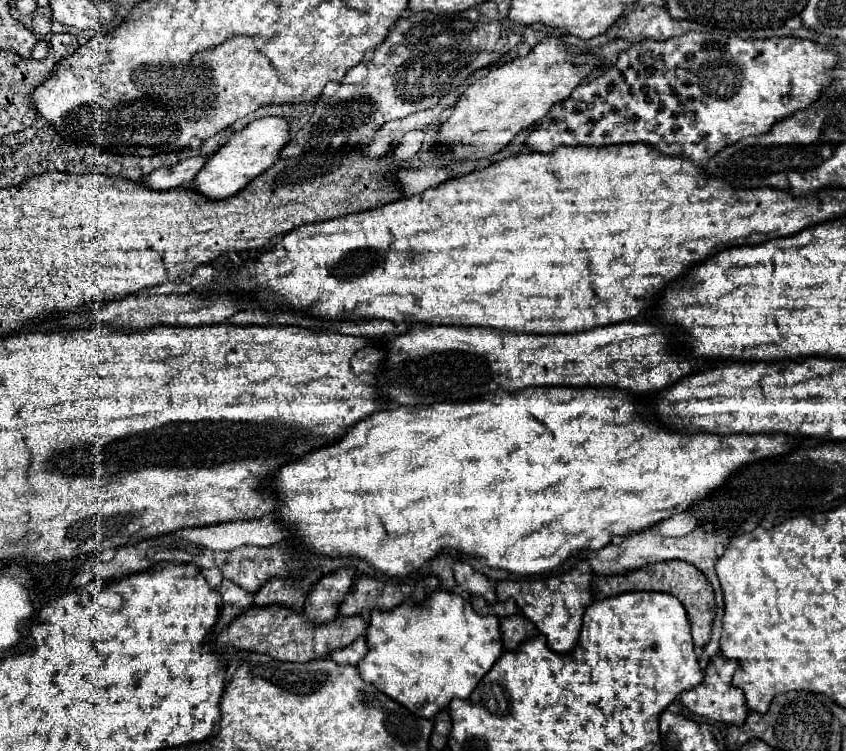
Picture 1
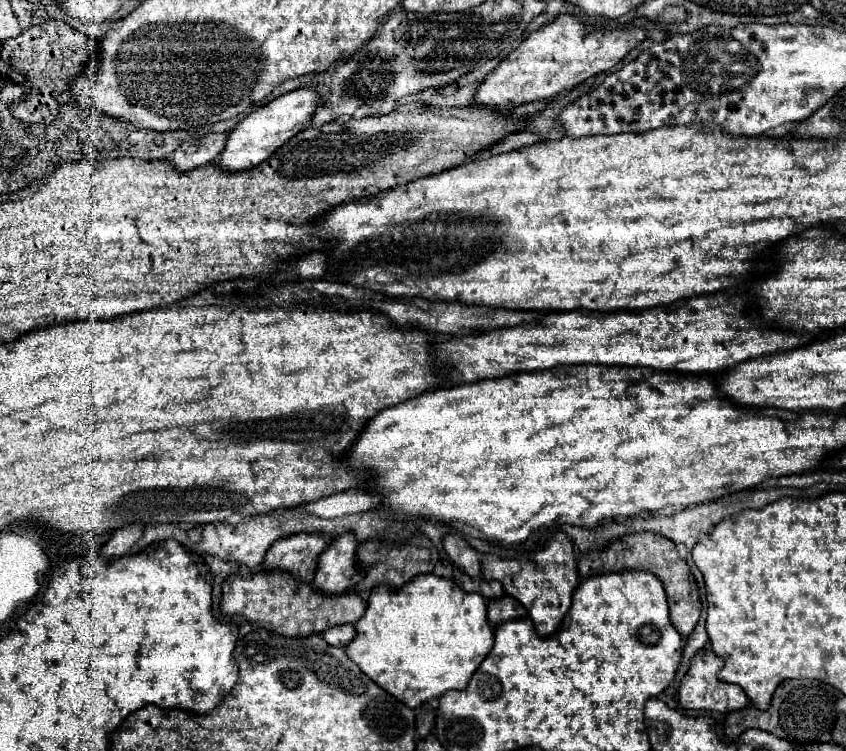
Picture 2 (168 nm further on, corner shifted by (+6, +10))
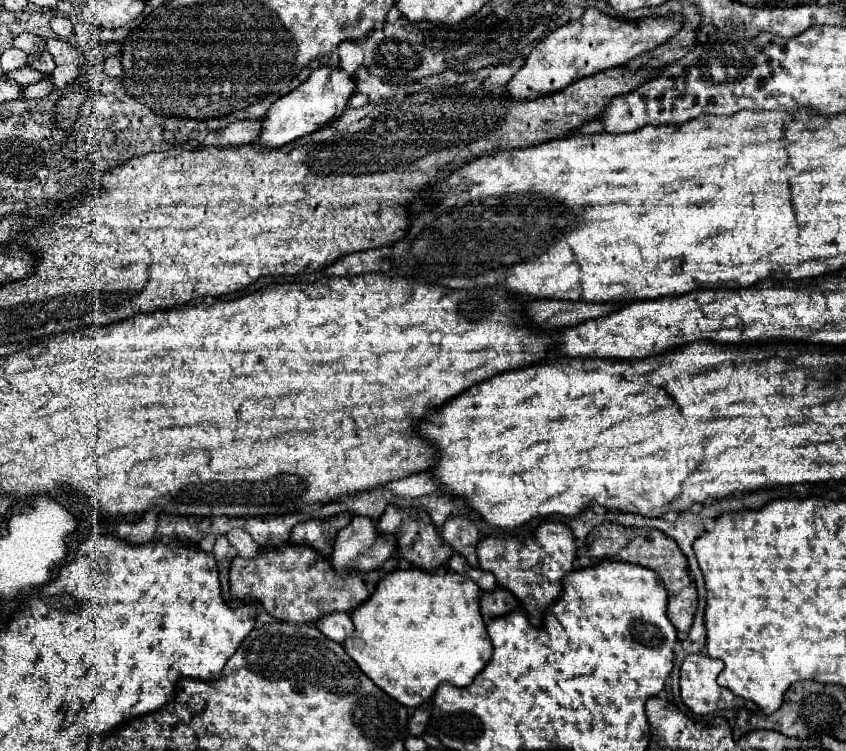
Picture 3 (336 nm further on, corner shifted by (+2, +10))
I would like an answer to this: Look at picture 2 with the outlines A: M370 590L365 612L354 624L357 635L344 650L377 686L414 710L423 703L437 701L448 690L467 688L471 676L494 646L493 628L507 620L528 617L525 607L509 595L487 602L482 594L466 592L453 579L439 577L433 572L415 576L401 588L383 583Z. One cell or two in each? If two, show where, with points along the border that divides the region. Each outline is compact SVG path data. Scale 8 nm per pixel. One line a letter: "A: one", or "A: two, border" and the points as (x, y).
A: two, border (487, 602), (486, 617), (493, 627)

